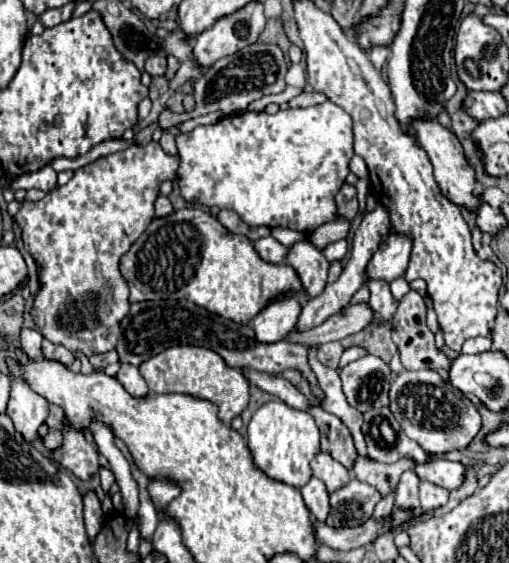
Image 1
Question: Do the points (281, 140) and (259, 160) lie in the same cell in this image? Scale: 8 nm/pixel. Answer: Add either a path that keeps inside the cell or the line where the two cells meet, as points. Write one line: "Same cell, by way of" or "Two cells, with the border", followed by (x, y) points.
Same cell, by way of (271, 151)

